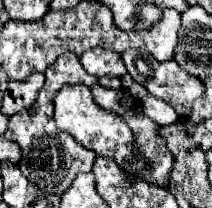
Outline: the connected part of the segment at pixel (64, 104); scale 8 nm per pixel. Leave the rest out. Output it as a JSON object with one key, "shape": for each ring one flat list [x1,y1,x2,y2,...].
{"shape":[[82,84,62,86,54,98,54,120,60,130,72,134,72,138,76,138,78,144,90,148,98,156,112,158,120,166,124,166,124,162,126,162,128,170,144,168,144,164,132,154,132,130,128,128,128,124,118,114,102,110,92,100,88,86,82,86]]}

